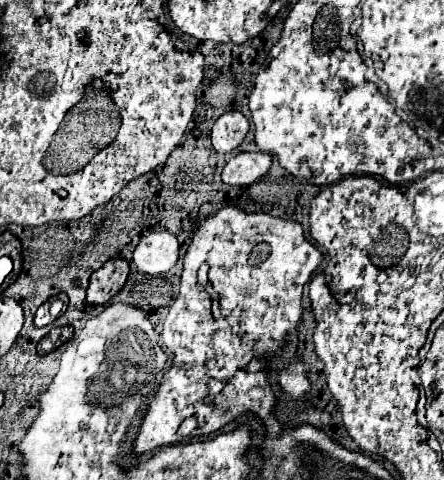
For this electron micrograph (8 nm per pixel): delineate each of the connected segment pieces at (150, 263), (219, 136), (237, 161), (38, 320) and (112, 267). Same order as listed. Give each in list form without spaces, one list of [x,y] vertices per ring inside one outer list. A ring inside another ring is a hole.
[[[150,232],[142,236],[140,244],[134,250],[134,264],[144,274],[164,274],[178,260],[180,244],[170,232]]]
[[[224,112],[216,124],[212,126],[210,138],[212,138],[212,148],[218,154],[228,154],[234,148],[240,146],[240,142],[248,134],[248,120],[242,112]]]
[[[240,152],[226,162],[222,170],[222,182],[232,186],[252,184],[270,170],[270,164],[272,158],[266,152]]]
[[[52,300],[46,301],[36,311],[34,316],[34,324],[36,324],[37,327],[44,327],[54,321],[54,316],[50,316],[50,312],[48,312],[50,302],[52,302]]]
[[[112,258],[104,262],[90,276],[88,286],[88,304],[106,304],[112,300],[124,286],[128,278],[128,262],[124,258]]]

